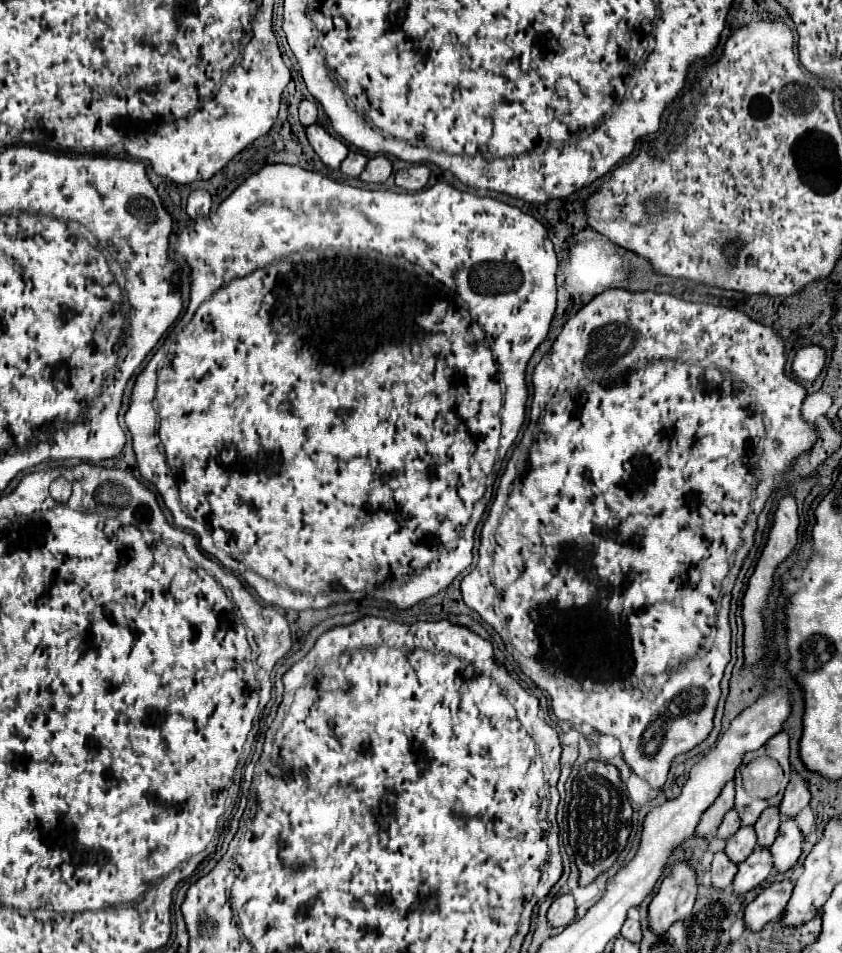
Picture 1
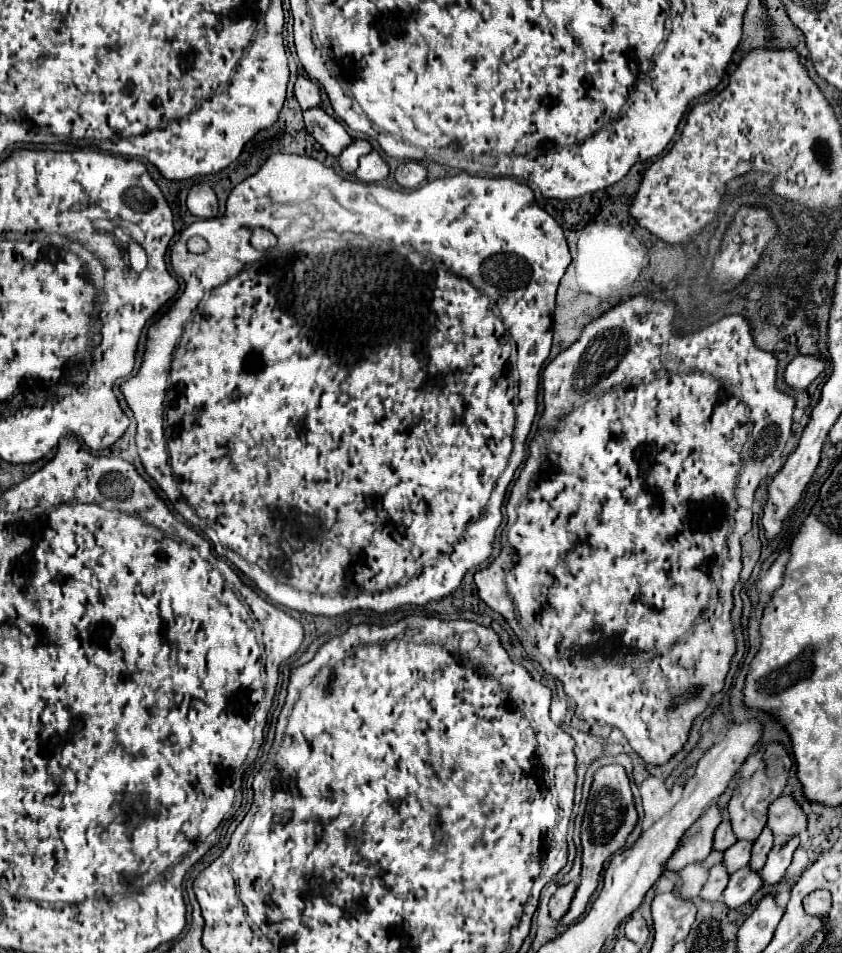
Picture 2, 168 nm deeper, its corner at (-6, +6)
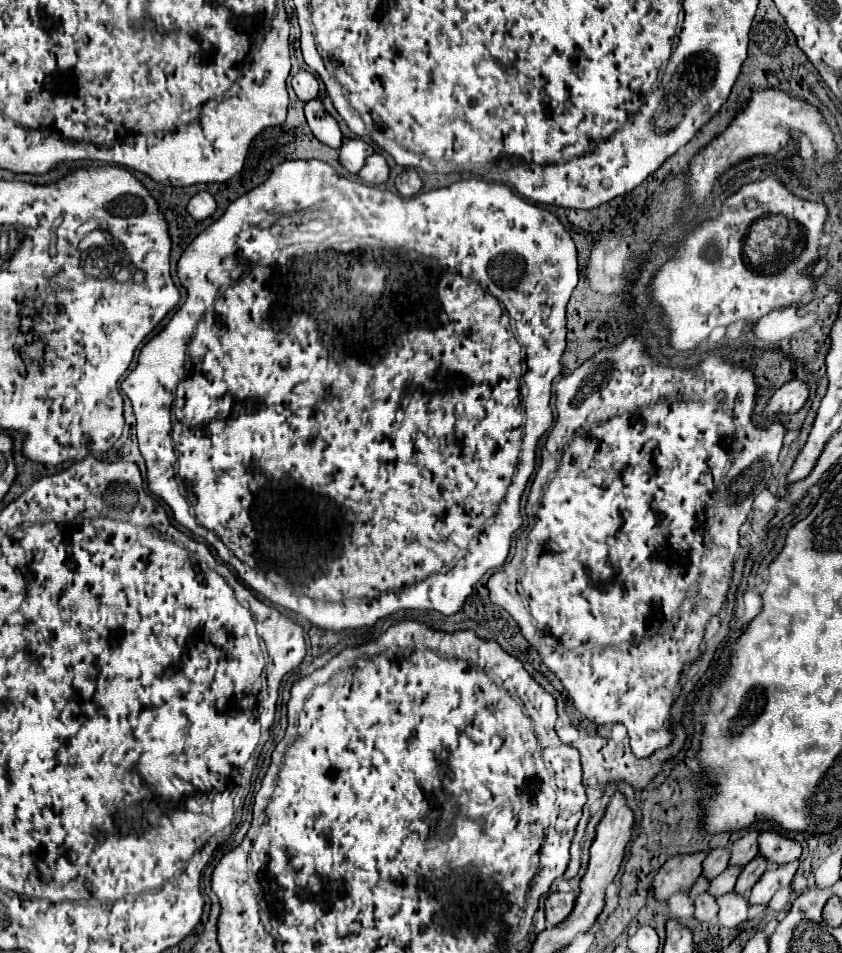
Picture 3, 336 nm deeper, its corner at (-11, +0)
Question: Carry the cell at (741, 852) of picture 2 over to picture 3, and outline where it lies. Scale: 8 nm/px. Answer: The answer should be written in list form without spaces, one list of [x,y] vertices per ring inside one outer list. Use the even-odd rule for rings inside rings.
[[[730,866],[730,868],[726,868],[720,876],[716,876],[714,880],[710,880],[708,892],[710,892],[714,898],[720,898],[720,896],[732,892],[732,890],[734,890],[734,884],[736,884],[736,878],[738,878],[740,872],[742,872],[740,866]]]

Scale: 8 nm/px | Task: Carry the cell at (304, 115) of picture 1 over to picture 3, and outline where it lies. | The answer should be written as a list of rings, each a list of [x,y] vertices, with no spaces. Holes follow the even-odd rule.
[[[298,70],[292,78],[292,88],[302,102],[308,102],[318,96],[318,78],[312,72]]]

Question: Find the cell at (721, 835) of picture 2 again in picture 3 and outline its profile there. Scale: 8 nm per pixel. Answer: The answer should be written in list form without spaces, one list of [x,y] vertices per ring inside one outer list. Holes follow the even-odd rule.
[[[716,848],[716,850],[712,850],[702,862],[702,876],[706,880],[716,878],[728,866],[728,858],[730,858],[730,848]]]

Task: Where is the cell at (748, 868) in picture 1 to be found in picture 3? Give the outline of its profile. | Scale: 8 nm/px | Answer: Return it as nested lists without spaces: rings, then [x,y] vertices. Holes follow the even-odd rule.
[[[734,892],[718,898],[718,908],[720,924],[726,928],[736,928],[748,920],[748,900]]]

